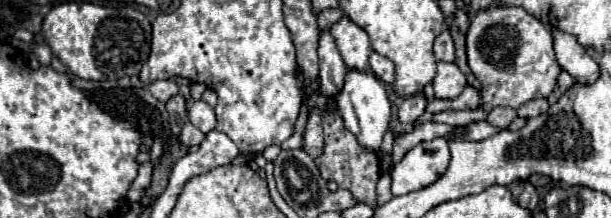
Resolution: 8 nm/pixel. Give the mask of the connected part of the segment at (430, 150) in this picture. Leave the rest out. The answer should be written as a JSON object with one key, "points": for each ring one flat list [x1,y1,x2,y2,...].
{"points":[[434,138,430,142,420,142,406,156,394,164,392,194,402,196,436,182,450,164,450,150,444,138]]}

